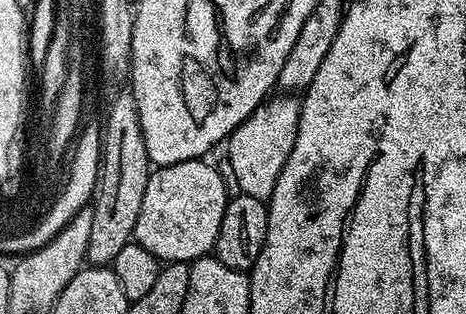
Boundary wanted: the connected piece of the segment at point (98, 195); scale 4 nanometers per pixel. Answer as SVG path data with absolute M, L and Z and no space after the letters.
M129 92L118 94L106 114L106 131L102 134L100 165L92 186L92 236L88 239L86 262L92 266L110 266L116 260L120 248L134 237L136 216L140 214L144 188L152 173L152 163L144 148L140 128L140 116Z

